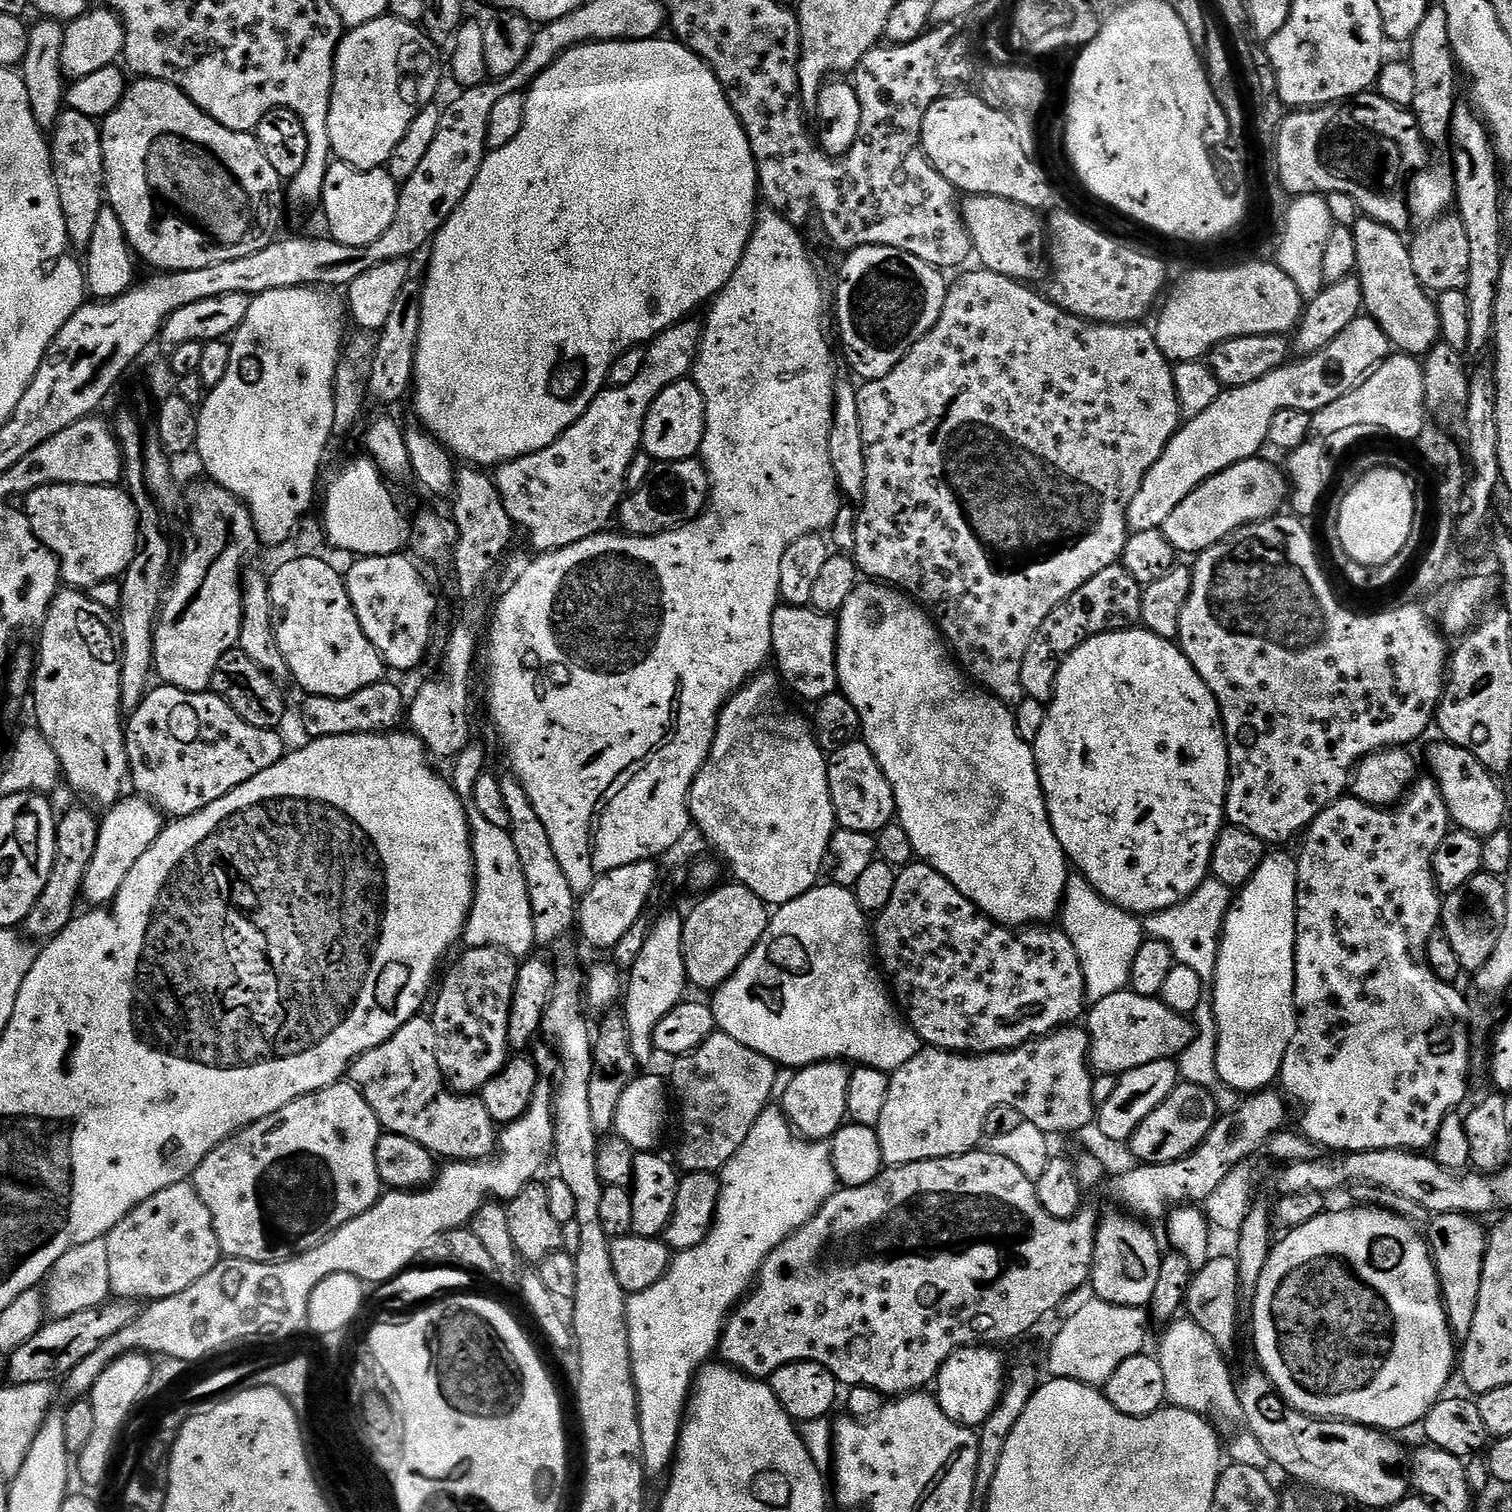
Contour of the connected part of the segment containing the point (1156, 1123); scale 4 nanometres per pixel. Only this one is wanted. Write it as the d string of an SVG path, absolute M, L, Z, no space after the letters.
M1185 1082L1177 1083L1175 1090L1142 1121L1142 1126L1134 1130L1132 1139L1127 1141L1129 1148L1137 1156L1141 1165L1169 1164L1188 1156L1210 1134L1218 1119L1218 1107L1214 1096L1198 1085Z

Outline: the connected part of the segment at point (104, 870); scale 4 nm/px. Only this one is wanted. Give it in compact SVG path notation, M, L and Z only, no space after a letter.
M128 795L117 800L100 820L98 846L94 846L94 858L90 858L82 889L83 899L92 903L89 905L108 906L115 901L118 890L122 890L122 882L126 882L126 874L134 870L134 862L154 846L158 834L164 829L166 817L155 804L143 796Z

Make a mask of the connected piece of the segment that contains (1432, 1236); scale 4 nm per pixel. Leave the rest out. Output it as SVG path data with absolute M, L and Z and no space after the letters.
M1463 1212L1436 1214L1426 1230L1432 1259L1436 1262L1436 1276L1440 1279L1440 1294L1448 1325L1457 1337L1468 1335L1478 1310L1478 1290L1482 1286L1484 1255L1488 1253L1489 1233L1479 1224L1477 1217Z

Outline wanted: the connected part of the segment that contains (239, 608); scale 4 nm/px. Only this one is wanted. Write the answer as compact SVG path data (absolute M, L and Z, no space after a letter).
M204 478L201 484L189 490L188 524L192 527L192 549L185 554L180 569L177 572L175 569L174 579L162 600L154 638L154 672L157 677L161 676L163 683L175 688L206 692L212 687L214 666L218 666L222 654L239 645L244 617L240 571L244 568L244 559L258 548L258 537L248 505L211 478Z

